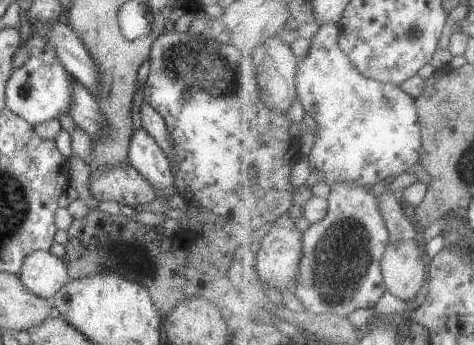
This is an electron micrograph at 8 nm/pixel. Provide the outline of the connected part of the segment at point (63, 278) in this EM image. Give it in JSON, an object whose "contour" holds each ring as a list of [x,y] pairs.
{"contour":[[[34,251],[25,258],[18,276],[28,292],[52,300],[68,282],[68,275],[62,258],[49,251]]]}

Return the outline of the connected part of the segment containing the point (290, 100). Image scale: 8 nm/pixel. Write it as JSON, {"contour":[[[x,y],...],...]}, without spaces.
{"contour":[[[281,36],[272,37],[260,45],[254,55],[255,73],[260,79],[262,98],[271,109],[279,110],[282,113],[288,112],[296,104],[296,100],[299,100],[298,71],[301,60],[296,56],[292,45]]]}

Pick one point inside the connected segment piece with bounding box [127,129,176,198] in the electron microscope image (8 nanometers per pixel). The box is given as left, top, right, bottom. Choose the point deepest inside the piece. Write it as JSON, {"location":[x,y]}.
{"location":[144,154]}

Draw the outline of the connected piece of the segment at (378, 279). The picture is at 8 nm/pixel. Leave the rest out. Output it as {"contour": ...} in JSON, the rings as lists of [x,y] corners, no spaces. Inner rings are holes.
{"contour":[[[353,183],[334,184],[330,196],[329,215],[305,231],[305,253],[301,264],[296,295],[306,310],[316,314],[339,314],[345,317],[360,308],[376,306],[389,290],[383,261],[390,244],[390,229],[381,209],[381,198],[374,196],[369,187]]]}

